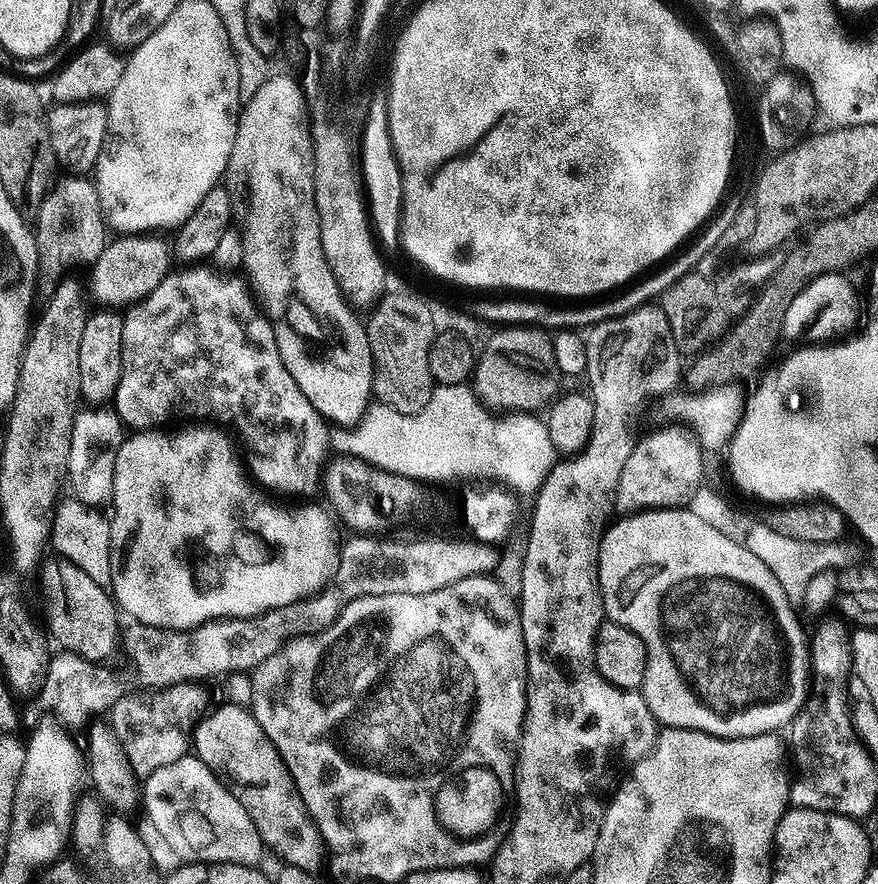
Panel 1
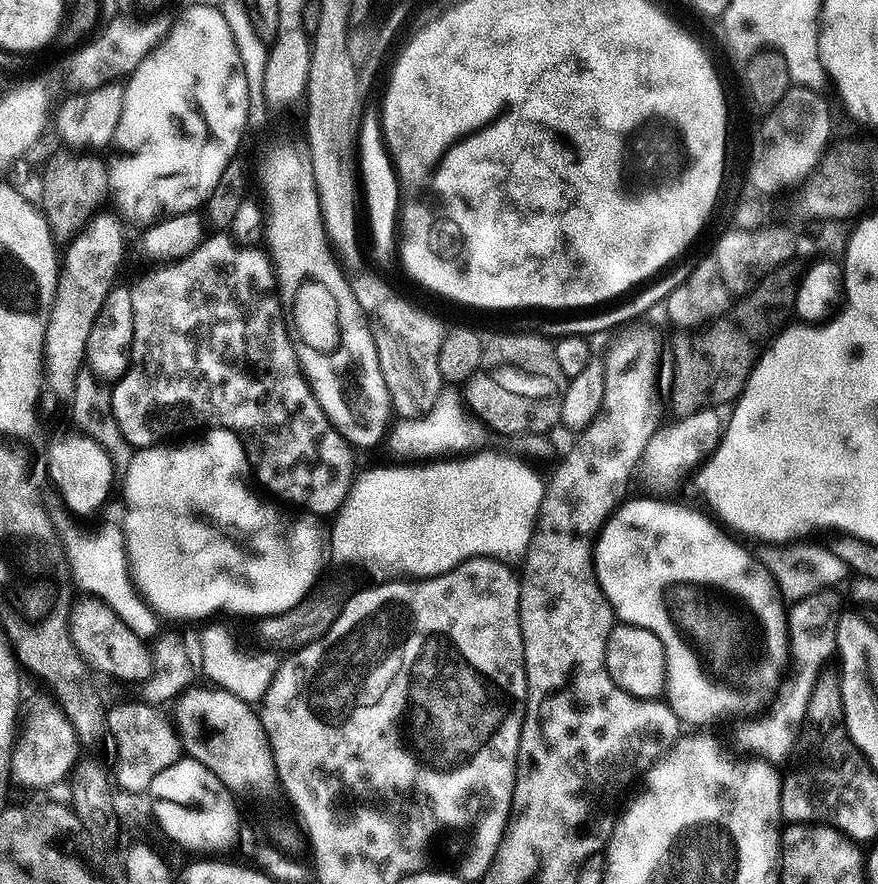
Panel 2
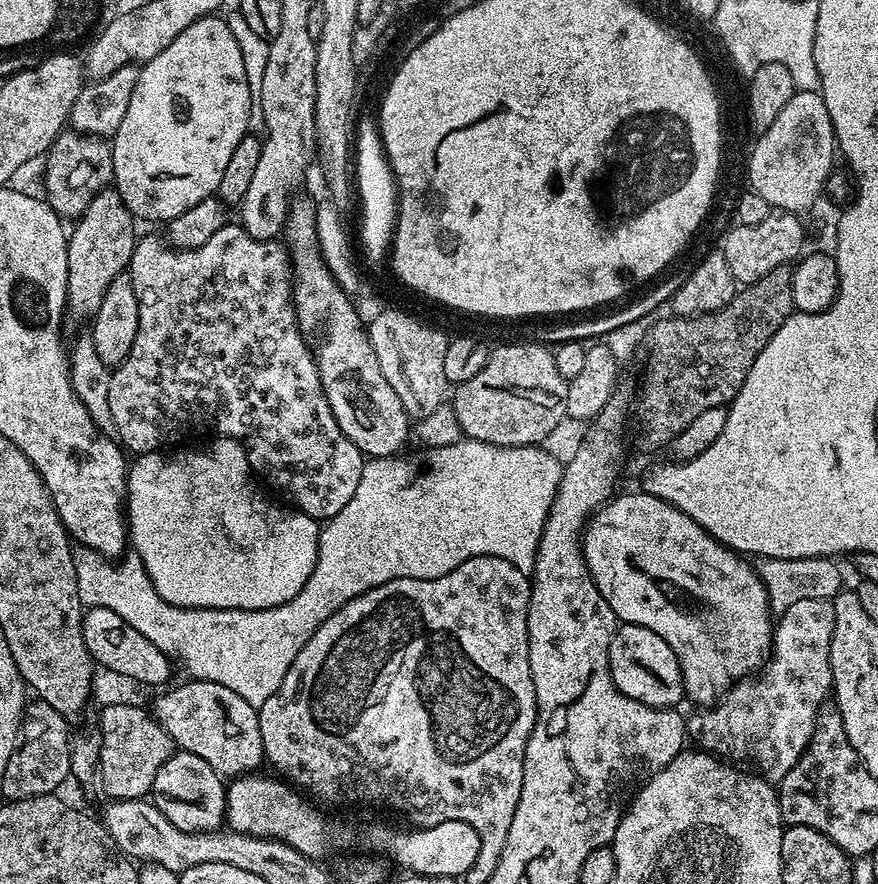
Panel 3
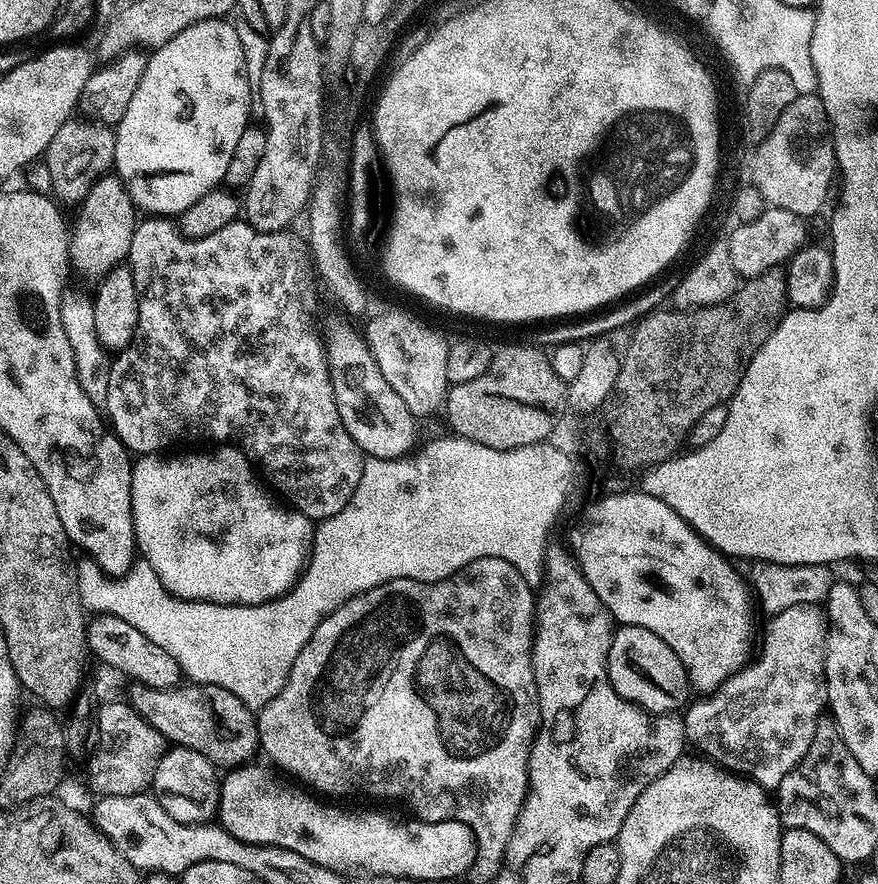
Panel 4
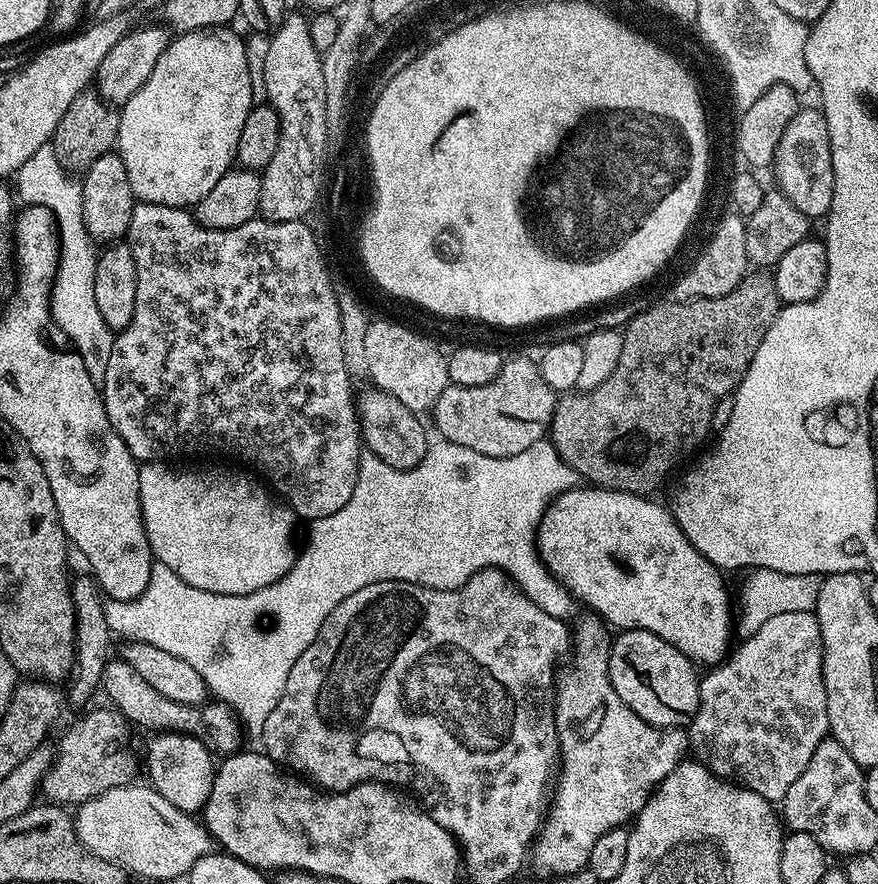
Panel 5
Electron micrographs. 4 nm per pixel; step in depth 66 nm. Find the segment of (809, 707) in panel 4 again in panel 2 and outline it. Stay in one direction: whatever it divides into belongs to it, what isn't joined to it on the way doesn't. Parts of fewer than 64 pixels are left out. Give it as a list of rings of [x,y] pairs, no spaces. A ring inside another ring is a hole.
[[[824,588],[820,592],[810,594],[806,598],[795,601],[787,609],[788,613],[788,648],[790,651],[790,675],[785,679],[781,689],[776,694],[776,699],[772,701],[770,707],[759,718],[749,719],[736,732],[736,740],[742,747],[746,748],[747,753],[755,757],[767,760],[769,764],[777,766],[783,765],[782,762],[797,747],[797,739],[800,735],[802,725],[805,723],[807,714],[807,704],[810,702],[811,692],[814,690],[816,679],[819,678],[828,663],[830,656],[835,657],[836,651],[836,631],[838,622],[842,615],[840,609],[839,591],[831,588]]]

